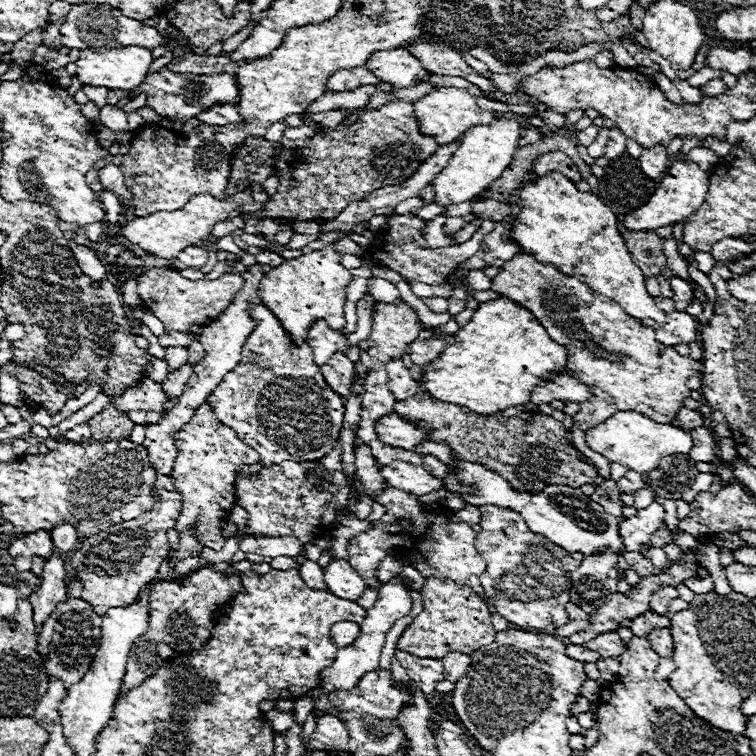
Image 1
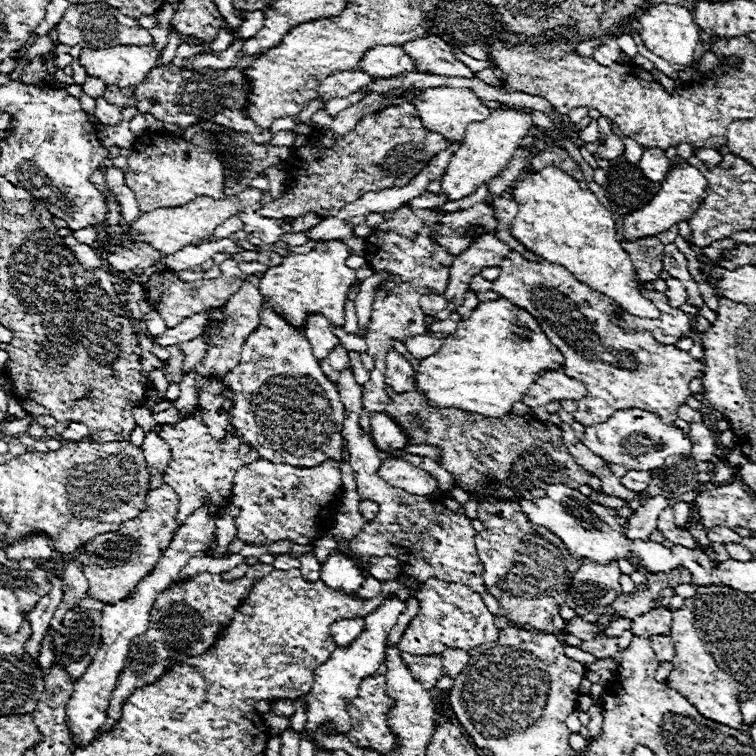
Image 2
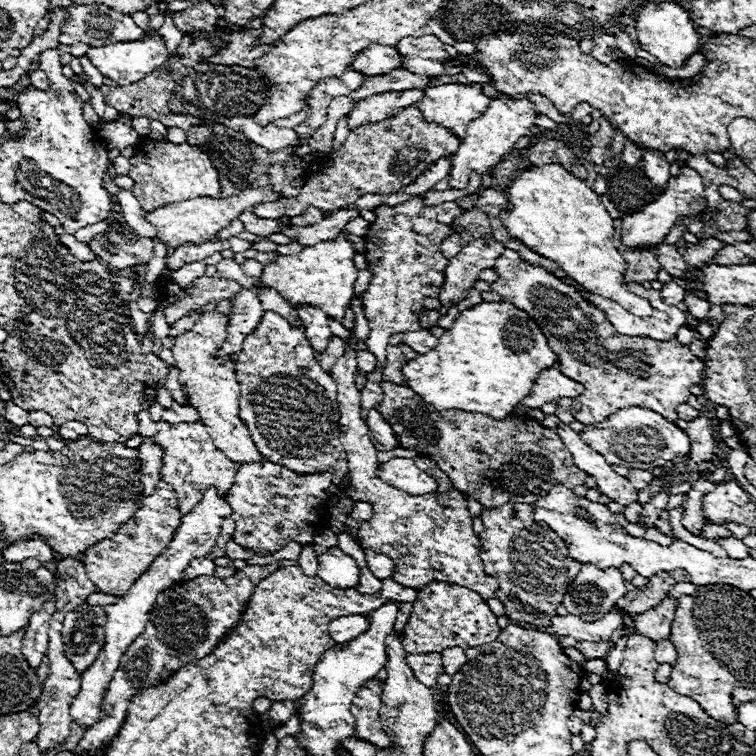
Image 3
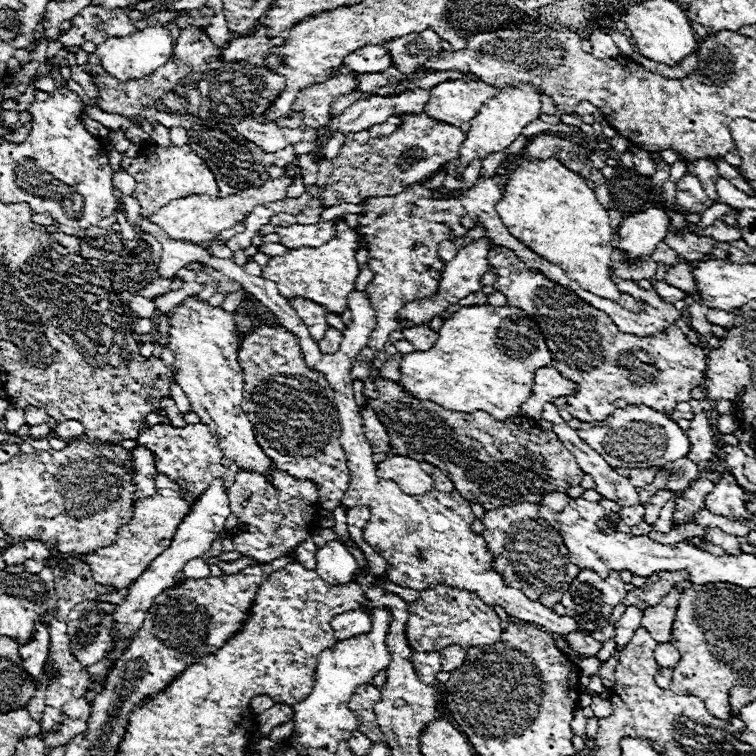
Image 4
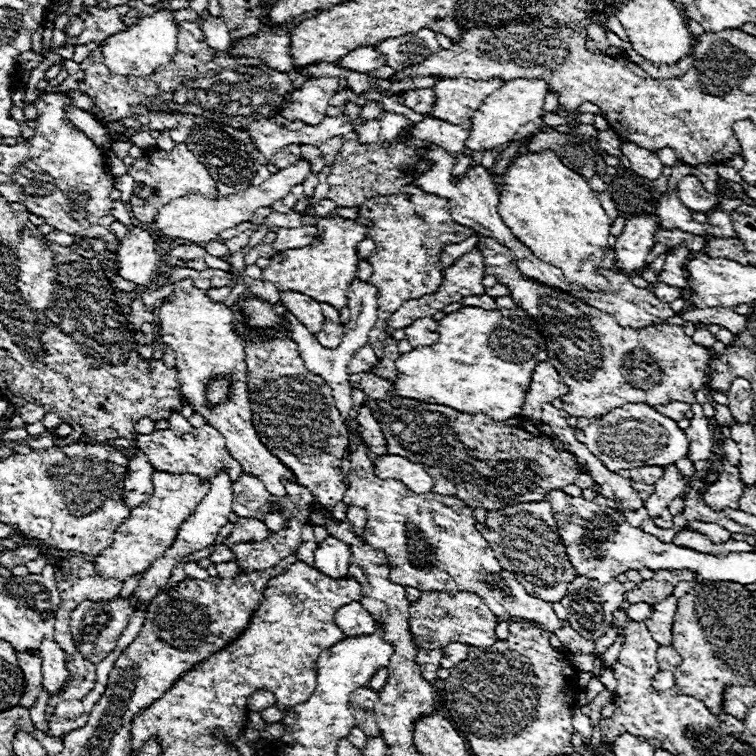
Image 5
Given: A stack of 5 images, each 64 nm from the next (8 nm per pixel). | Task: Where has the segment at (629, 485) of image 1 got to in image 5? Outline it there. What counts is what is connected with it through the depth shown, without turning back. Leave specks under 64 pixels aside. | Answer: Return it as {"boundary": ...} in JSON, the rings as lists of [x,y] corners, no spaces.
{"boundary":[[[644,466],[644,468],[632,468],[630,470],[630,480],[634,482],[644,482],[644,484],[656,484],[662,478],[664,470],[658,466]]]}

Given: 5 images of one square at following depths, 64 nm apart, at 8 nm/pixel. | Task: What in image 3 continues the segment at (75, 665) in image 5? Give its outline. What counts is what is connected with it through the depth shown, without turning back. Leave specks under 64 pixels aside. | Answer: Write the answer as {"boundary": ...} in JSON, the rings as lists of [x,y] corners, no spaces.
{"boundary":[[[52,632],[50,638],[56,638],[56,640],[50,640],[48,644],[48,658],[50,658],[50,672],[48,672],[48,678],[44,682],[44,692],[38,700],[38,708],[40,708],[40,714],[38,714],[38,722],[40,722],[40,734],[36,738],[36,744],[38,748],[42,748],[42,752],[46,752],[48,748],[56,748],[60,752],[60,744],[70,736],[70,714],[68,714],[68,706],[72,702],[72,698],[78,694],[80,690],[80,674],[76,674],[76,670],[72,668],[72,664],[66,660],[66,656],[62,654],[62,640],[60,640],[60,632]]]}

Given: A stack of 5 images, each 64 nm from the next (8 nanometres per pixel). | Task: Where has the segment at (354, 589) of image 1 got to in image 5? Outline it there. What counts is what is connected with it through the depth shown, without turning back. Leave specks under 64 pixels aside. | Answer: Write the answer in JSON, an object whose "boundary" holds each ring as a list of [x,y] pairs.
{"boundary":[[[328,536],[324,542],[316,546],[314,568],[318,568],[322,574],[330,578],[342,578],[342,576],[348,576],[350,556],[352,552],[344,542],[340,542],[334,536]]]}

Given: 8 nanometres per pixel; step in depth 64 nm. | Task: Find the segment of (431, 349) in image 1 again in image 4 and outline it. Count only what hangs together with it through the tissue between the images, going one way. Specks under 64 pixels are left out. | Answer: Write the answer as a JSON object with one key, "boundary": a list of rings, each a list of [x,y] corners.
{"boundary":[[[422,324],[422,326],[414,326],[414,328],[406,328],[404,332],[404,340],[408,340],[416,350],[430,350],[436,340],[438,340],[438,332],[432,332],[430,326]]]}

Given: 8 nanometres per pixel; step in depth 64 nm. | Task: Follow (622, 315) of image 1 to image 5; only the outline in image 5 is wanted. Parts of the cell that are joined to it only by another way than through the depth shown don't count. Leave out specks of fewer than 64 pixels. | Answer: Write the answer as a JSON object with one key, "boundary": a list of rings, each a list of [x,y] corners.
{"boundary":[[[482,236],[478,248],[484,254],[486,274],[496,276],[500,284],[508,286],[514,304],[524,308],[544,334],[550,358],[564,364],[560,372],[568,374],[562,374],[562,380],[568,384],[570,392],[562,402],[570,416],[600,418],[630,402],[644,402],[652,408],[670,402],[696,402],[694,392],[708,382],[706,366],[710,362],[710,350],[686,336],[682,326],[662,324],[644,330],[620,328],[606,312],[598,312],[576,296],[526,278],[510,257],[508,248],[494,238]]]}

